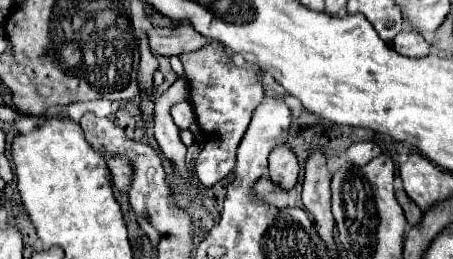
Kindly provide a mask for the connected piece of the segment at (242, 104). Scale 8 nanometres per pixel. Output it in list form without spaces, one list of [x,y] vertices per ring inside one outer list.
[[[209,42],[197,52],[181,54],[179,60],[183,62],[189,100],[195,106],[197,122],[203,132],[203,150],[197,158],[195,174],[203,186],[213,186],[233,170],[237,146],[251,122],[253,110],[263,102],[263,86],[253,70],[237,68],[217,42]]]

